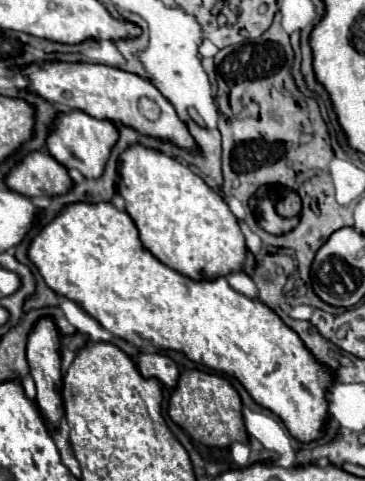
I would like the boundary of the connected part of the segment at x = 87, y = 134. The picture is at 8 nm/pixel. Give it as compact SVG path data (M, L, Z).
M60 111L52 121L50 135L46 137L46 149L62 165L78 169L88 179L96 179L104 171L104 163L116 139L118 139L118 129L112 121L90 117L84 111Z

